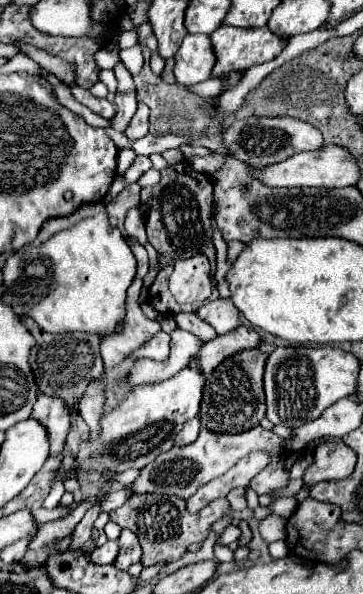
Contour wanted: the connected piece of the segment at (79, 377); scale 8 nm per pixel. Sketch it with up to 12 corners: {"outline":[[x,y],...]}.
{"outline":[[29,317],[39,391],[75,413],[103,373],[101,339],[49,335]]}

